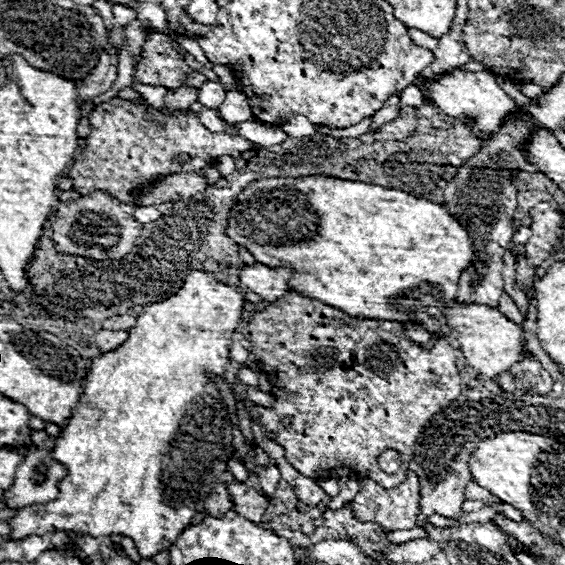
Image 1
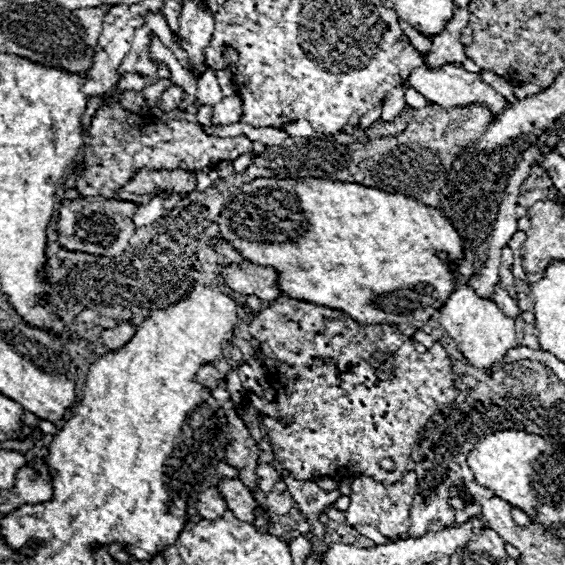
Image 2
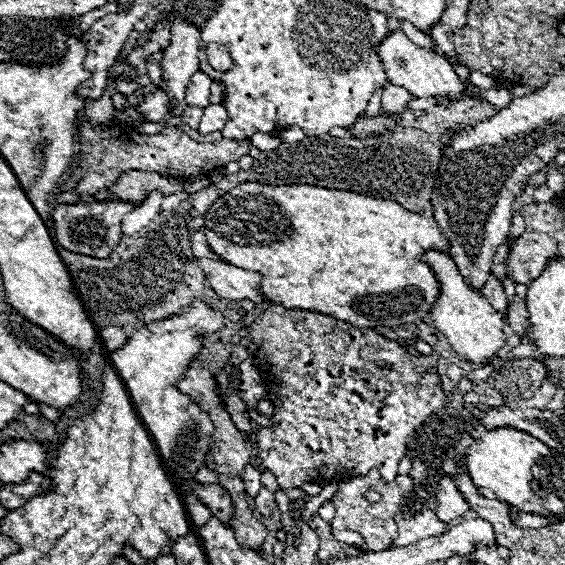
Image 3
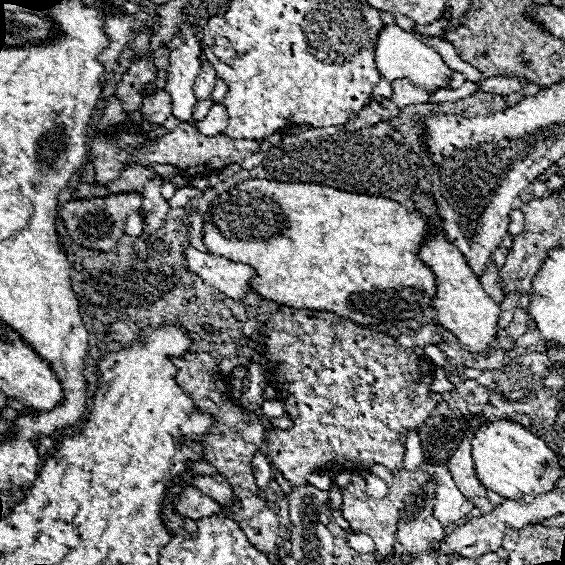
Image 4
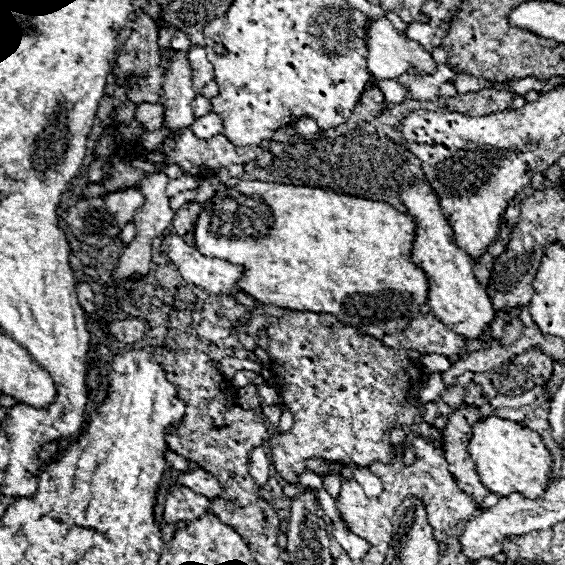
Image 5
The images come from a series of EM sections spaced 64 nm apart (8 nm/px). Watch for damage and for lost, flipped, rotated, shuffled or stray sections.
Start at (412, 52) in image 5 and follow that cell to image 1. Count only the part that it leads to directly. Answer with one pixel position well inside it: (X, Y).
(468, 96)

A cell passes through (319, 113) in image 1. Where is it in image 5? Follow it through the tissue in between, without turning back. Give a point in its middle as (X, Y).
(296, 51)

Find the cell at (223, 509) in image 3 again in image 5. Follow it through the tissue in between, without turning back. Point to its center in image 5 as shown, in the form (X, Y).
(197, 480)

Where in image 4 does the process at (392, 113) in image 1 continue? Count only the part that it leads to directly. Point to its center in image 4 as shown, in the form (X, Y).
(405, 94)

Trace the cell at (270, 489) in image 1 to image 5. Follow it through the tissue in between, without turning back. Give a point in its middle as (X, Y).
(259, 465)

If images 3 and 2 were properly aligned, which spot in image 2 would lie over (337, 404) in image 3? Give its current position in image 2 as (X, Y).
(344, 400)

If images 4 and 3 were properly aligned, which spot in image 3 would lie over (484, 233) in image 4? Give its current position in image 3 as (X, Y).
(480, 235)

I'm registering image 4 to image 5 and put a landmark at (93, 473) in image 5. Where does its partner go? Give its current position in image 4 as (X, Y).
(93, 473)

